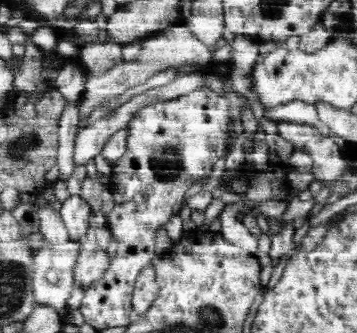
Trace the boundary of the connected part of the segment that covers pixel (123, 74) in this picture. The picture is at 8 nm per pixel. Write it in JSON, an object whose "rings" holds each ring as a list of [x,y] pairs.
{"rings":[[[178,23],[171,28],[167,28],[161,34],[155,34],[151,38],[143,40],[144,52],[141,59],[137,62],[123,62],[115,68],[111,68],[109,72],[101,73],[100,75],[88,74],[83,79],[83,102],[81,114],[79,114],[79,121],[76,132],[85,129],[87,120],[97,120],[99,112],[95,107],[101,103],[115,102],[111,98],[117,98],[121,94],[125,94],[125,90],[135,88],[145,84],[151,76],[160,70],[173,66],[181,66],[185,64],[199,64],[207,65],[212,62],[211,48],[204,44],[197,36],[190,32],[190,28],[185,23]]]}

